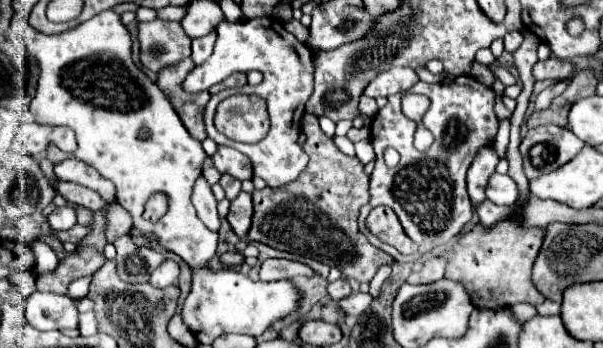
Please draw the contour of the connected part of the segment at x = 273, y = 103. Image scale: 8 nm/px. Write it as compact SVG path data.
M272 17L244 19L238 23L224 21L218 25L216 33L218 33L218 39L216 39L214 53L186 77L184 89L196 93L196 91L210 89L212 85L224 81L234 71L250 71L250 69L260 71L264 75L264 81L258 87L254 87L254 93L258 93L260 97L264 97L268 101L268 111L270 111L270 121L272 121L268 135L260 143L244 145L244 143L230 141L228 137L218 133L214 127L216 105L224 97L230 97L230 93L246 93L246 89L220 91L218 95L214 95L206 107L204 121L206 121L206 131L208 131L210 139L214 139L220 145L234 147L240 153L248 155L252 161L254 175L262 177L268 187L282 187L288 181L294 181L308 163L308 155L298 145L298 135L300 135L300 121L304 115L304 105L306 105L308 97L312 95L312 85L314 85L312 51L304 43L300 43L294 35L290 35L282 27L280 21L276 21Z

